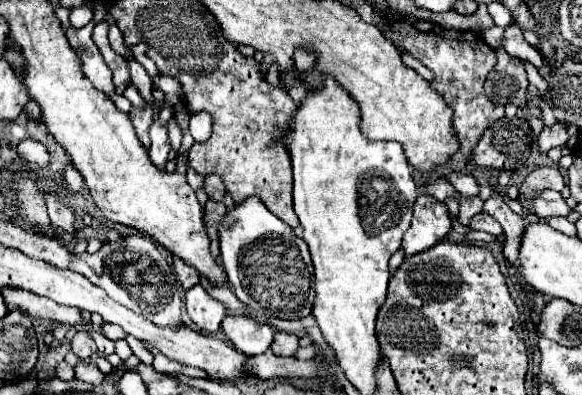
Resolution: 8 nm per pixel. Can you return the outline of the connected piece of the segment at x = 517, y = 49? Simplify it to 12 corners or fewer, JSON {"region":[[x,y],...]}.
{"region":[[516,22],[504,28],[504,50],[526,58],[536,68],[546,64],[542,54],[524,40]]}

